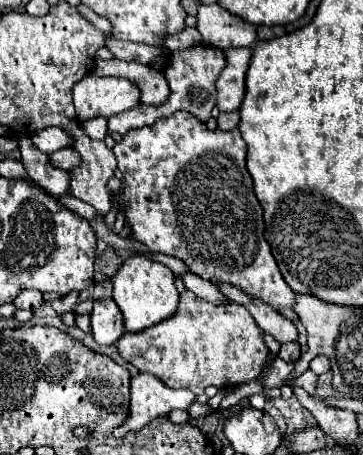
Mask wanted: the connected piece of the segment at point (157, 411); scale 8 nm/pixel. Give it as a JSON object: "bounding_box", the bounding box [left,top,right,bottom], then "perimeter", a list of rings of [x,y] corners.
{"bounding_box":[113,373,196,438],"perimeter":[[[148,373],[134,375],[130,391],[130,417],[126,423],[114,429],[113,435],[116,438],[122,438],[128,431],[138,430],[152,419],[162,417],[174,409],[186,411],[196,401],[196,395],[190,389],[166,389],[158,377]]]}

